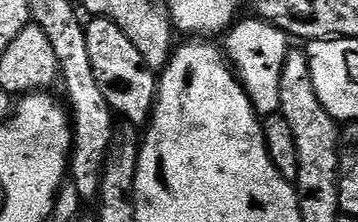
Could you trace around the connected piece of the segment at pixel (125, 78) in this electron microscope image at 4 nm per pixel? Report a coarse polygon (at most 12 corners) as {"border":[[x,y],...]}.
{"border":[[85,21],[108,106],[145,125],[158,76],[116,22]]}

